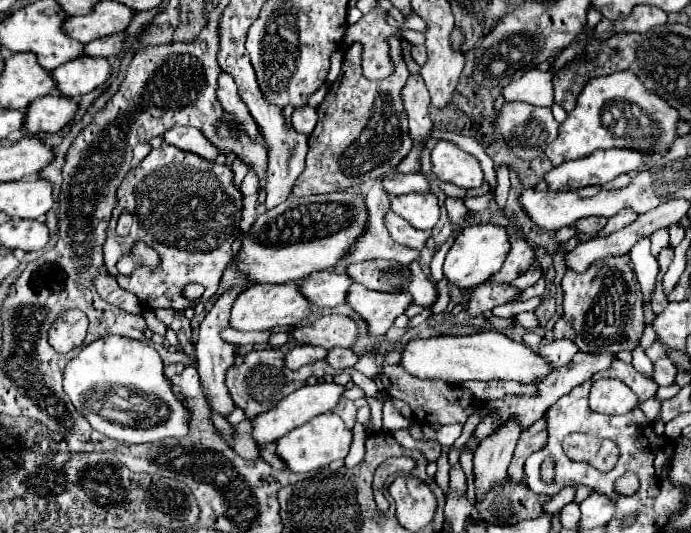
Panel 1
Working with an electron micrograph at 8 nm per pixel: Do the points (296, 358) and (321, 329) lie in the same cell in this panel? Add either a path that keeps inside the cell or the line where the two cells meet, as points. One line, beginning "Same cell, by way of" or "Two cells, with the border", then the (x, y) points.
Two cells, with the border (299, 344), (322, 347), (323, 349), (328, 350)

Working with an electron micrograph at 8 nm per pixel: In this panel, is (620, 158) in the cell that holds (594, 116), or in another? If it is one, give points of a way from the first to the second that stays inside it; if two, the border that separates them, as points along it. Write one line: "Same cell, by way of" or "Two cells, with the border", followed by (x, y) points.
Two cells, with the border (560, 165), (567, 161), (588, 157), (591, 153), (596, 152), (596, 150), (612, 148), (634, 149), (644, 153), (648, 158)

